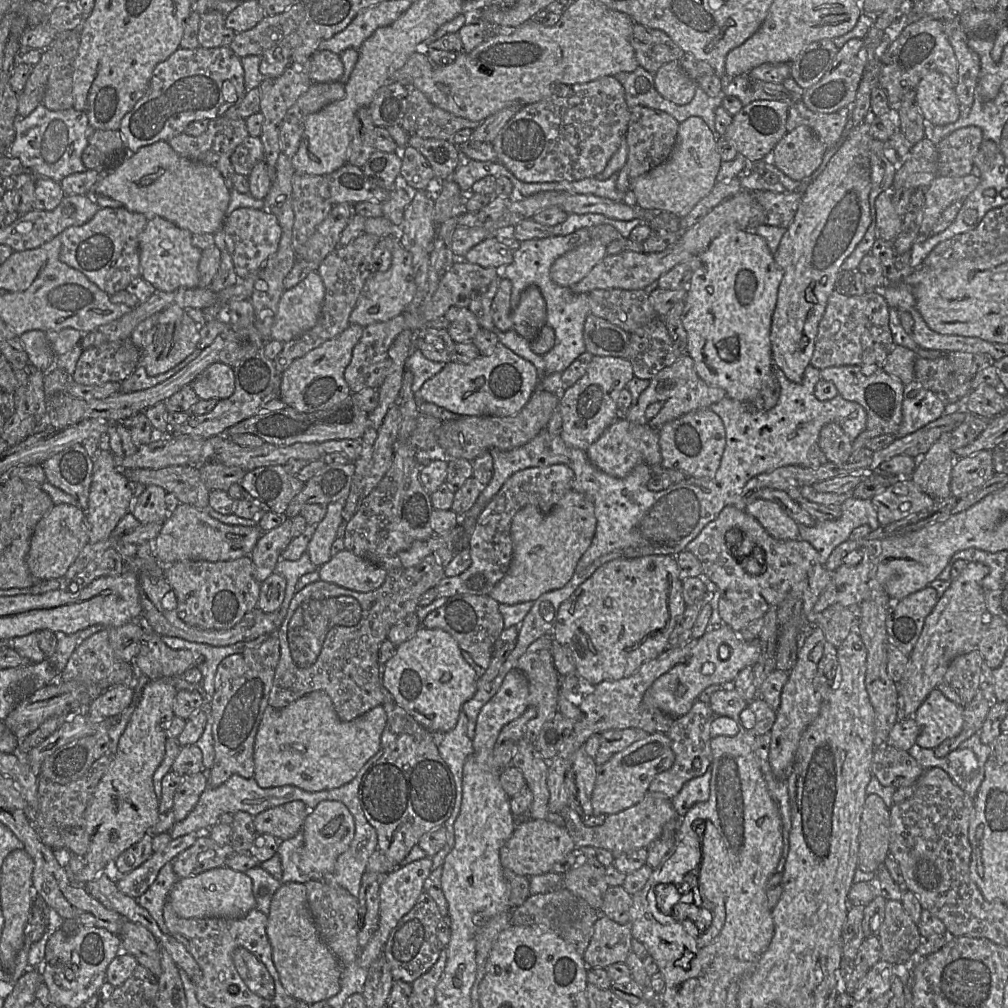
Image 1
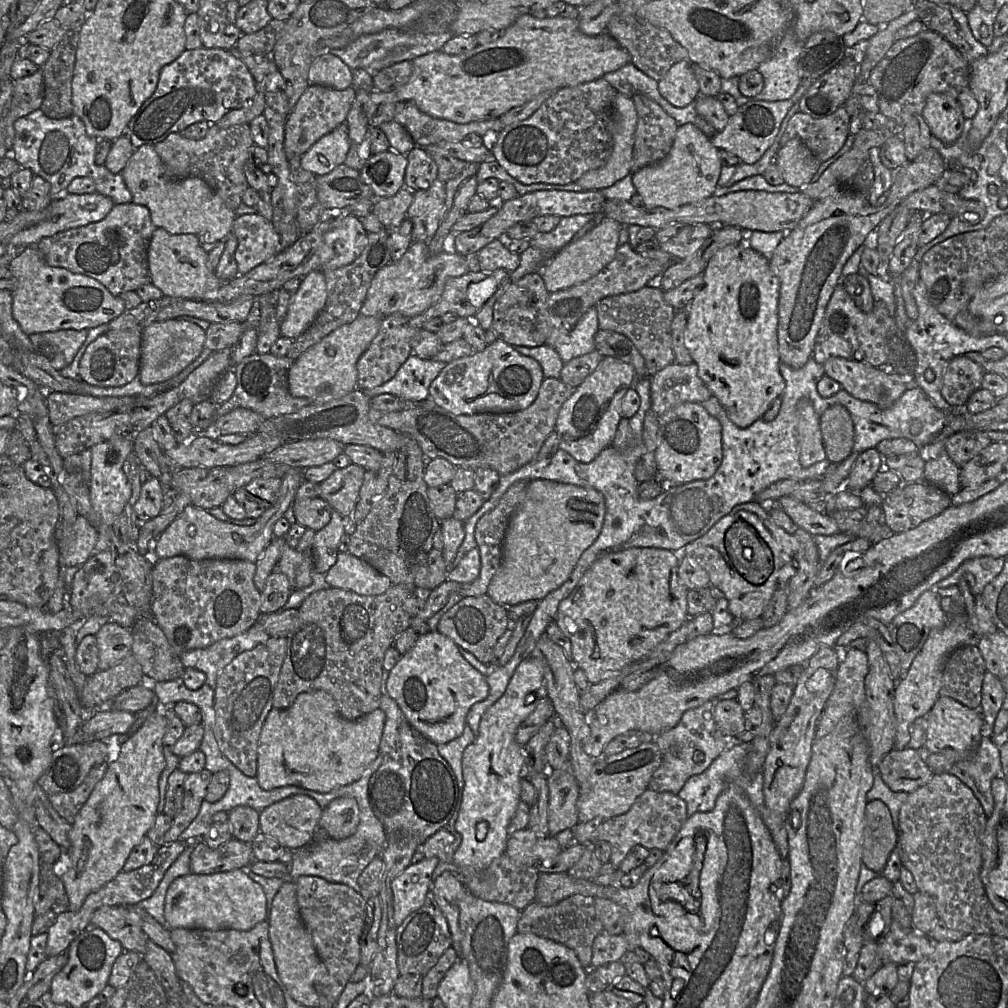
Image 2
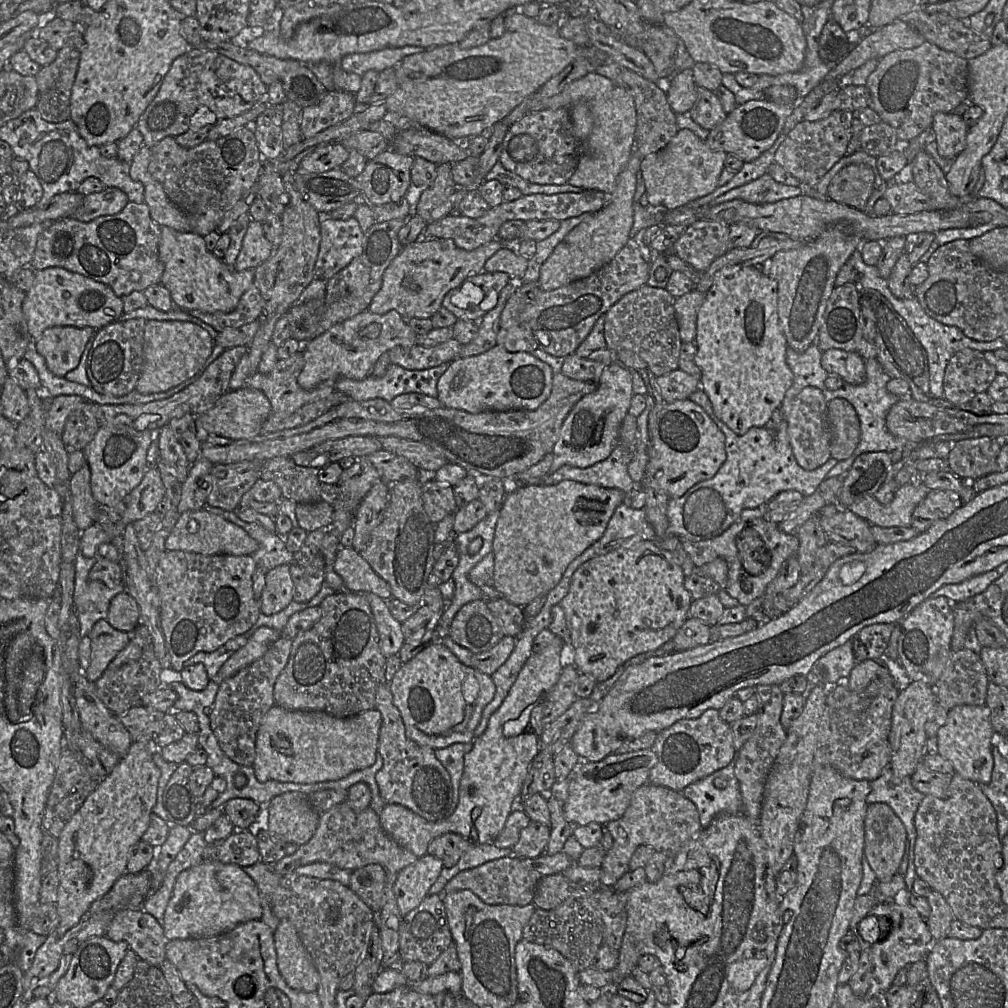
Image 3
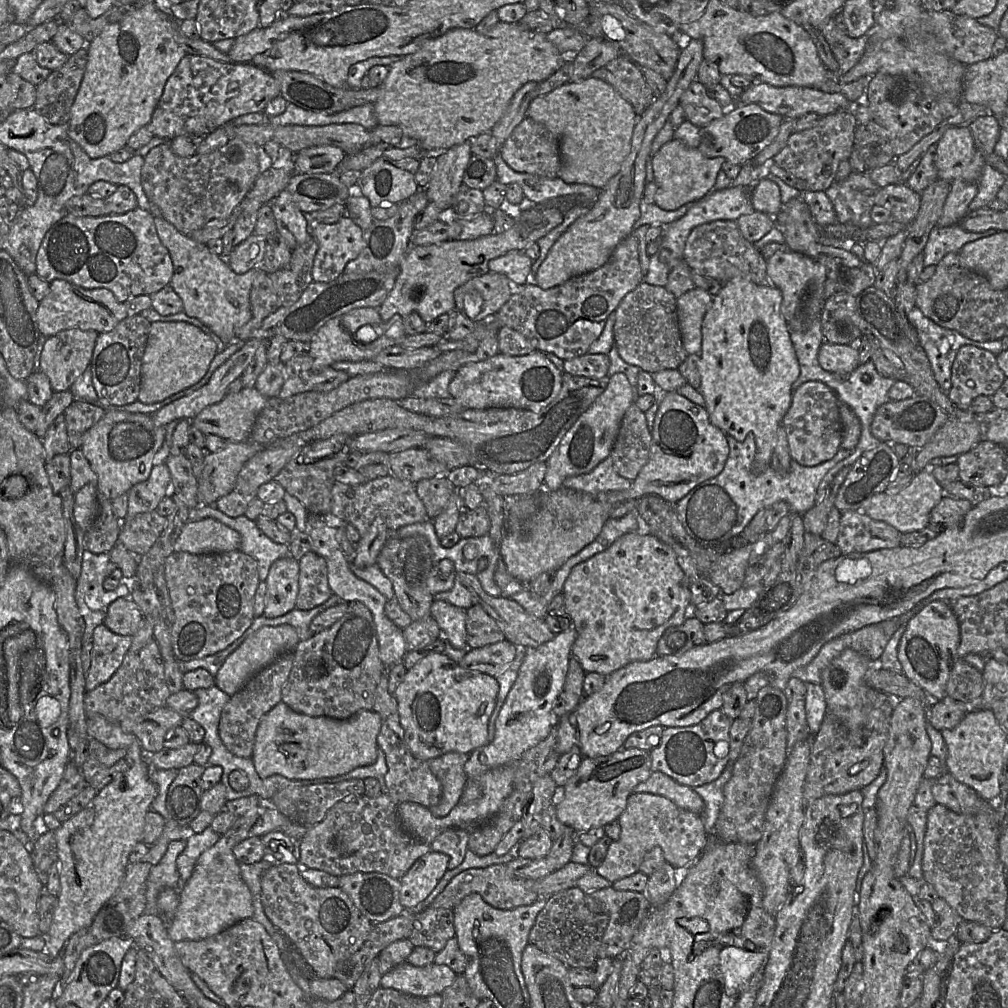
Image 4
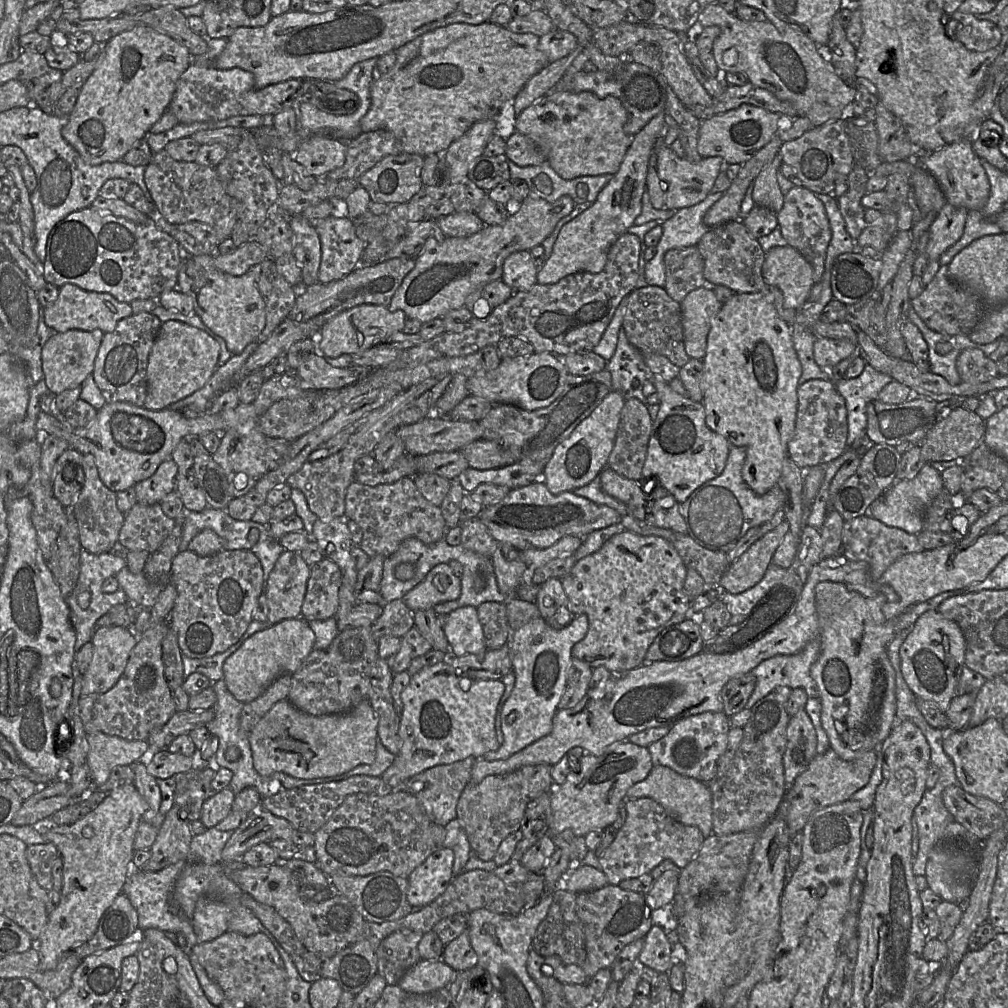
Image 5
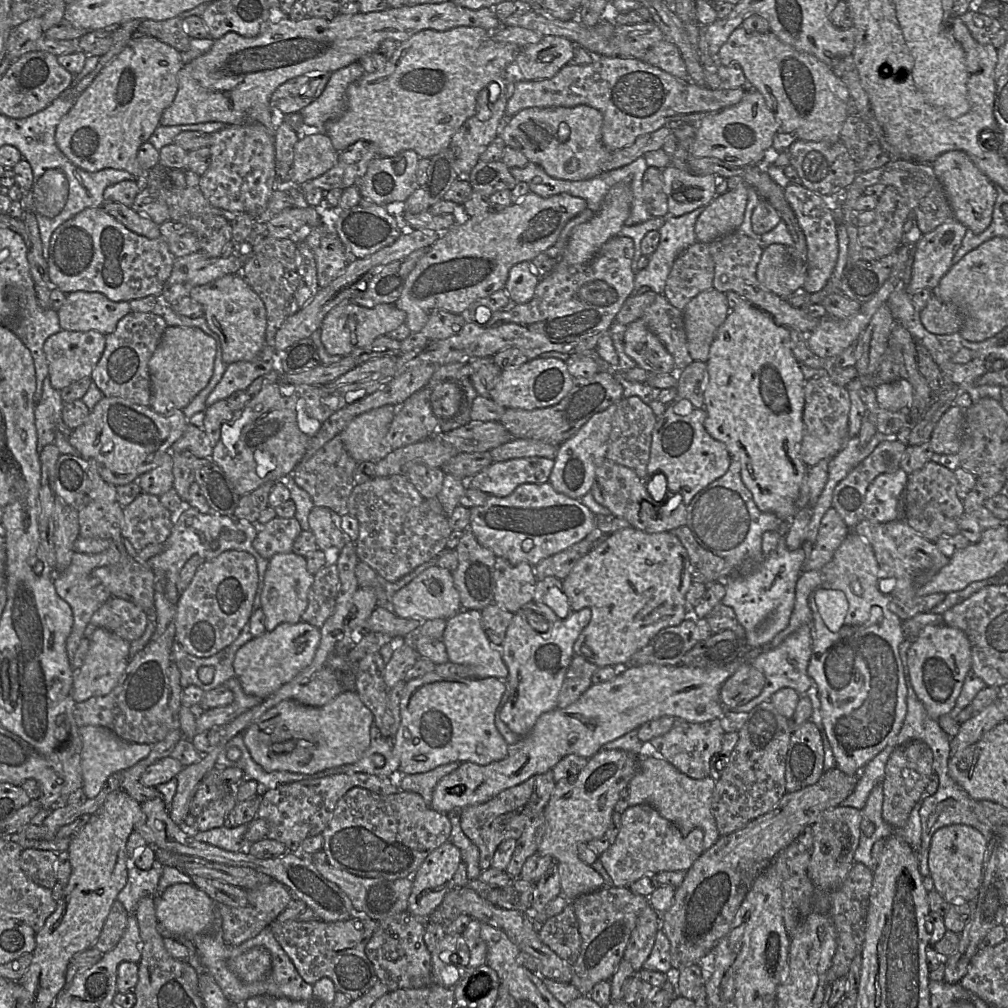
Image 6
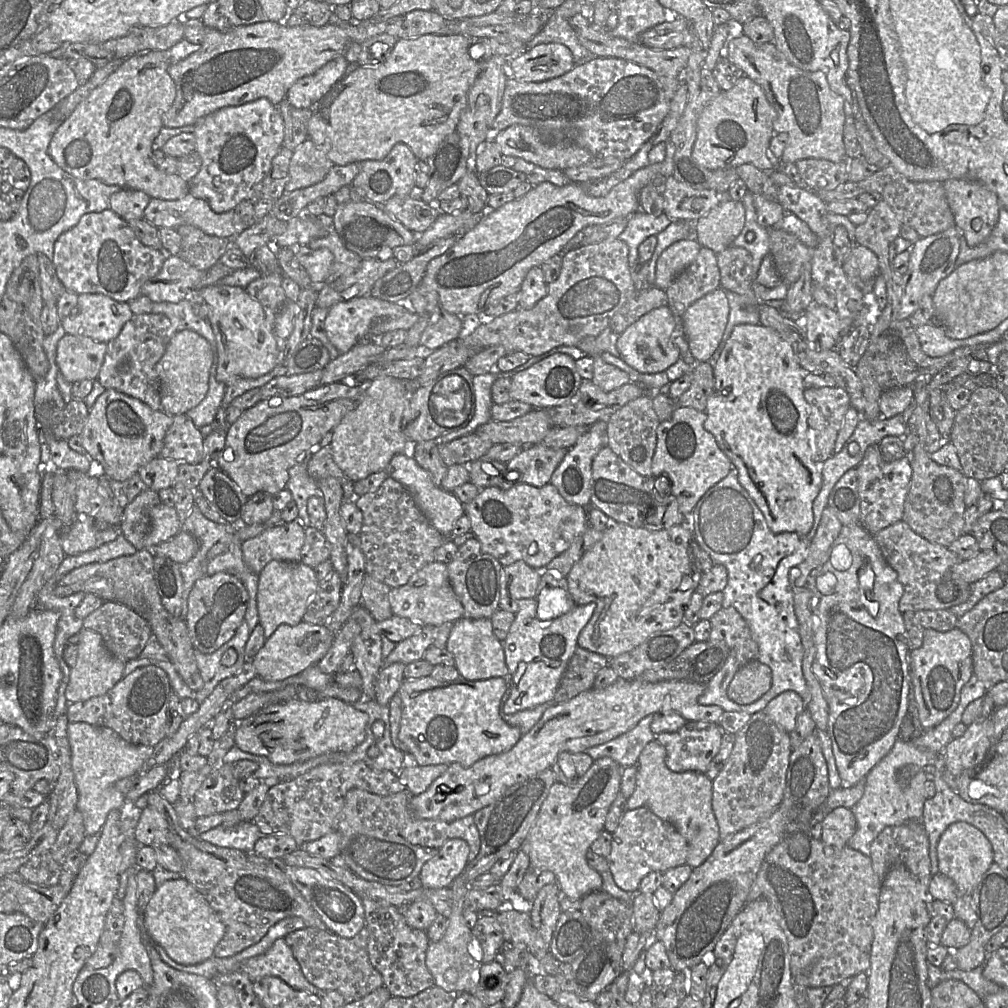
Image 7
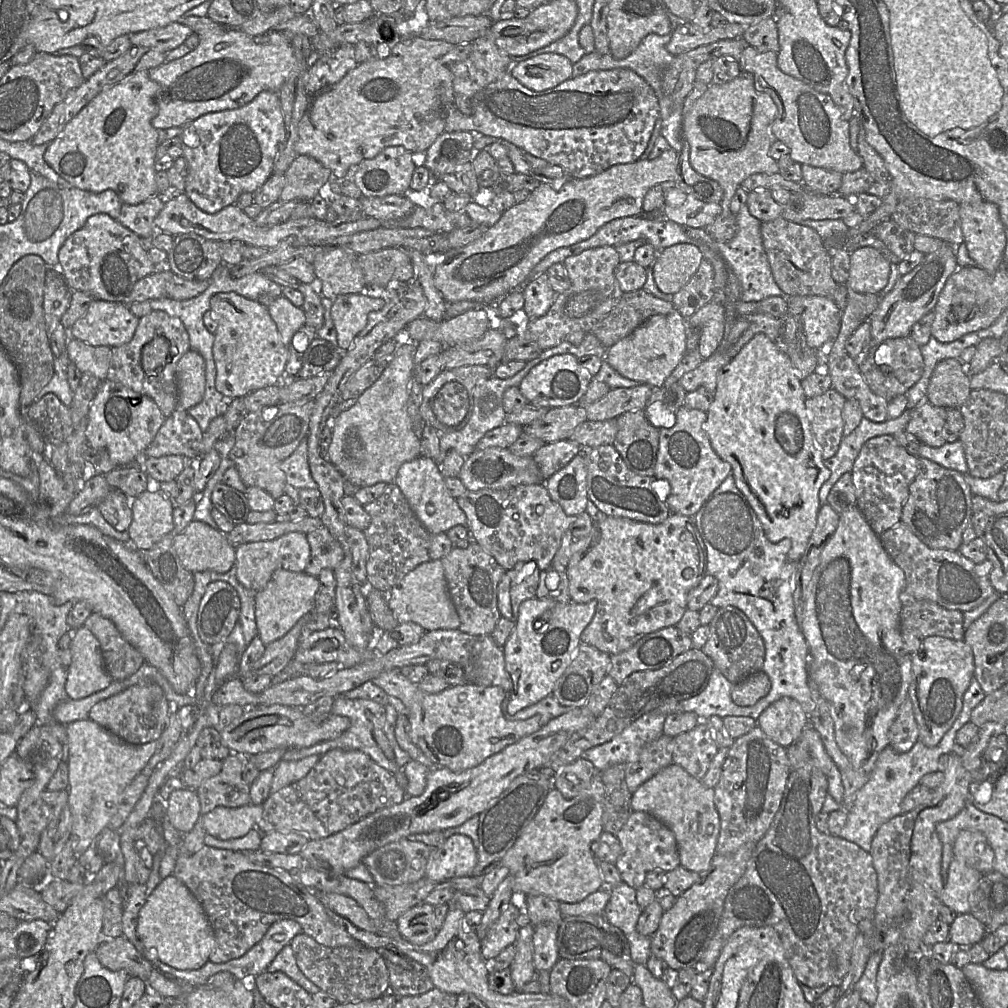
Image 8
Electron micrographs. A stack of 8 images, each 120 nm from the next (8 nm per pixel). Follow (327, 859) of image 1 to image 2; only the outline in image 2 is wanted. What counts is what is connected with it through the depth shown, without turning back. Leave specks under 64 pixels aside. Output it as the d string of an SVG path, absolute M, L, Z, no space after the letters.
M352 797L332 800L323 808L319 829L332 839L342 840L351 836L359 823L359 806Z

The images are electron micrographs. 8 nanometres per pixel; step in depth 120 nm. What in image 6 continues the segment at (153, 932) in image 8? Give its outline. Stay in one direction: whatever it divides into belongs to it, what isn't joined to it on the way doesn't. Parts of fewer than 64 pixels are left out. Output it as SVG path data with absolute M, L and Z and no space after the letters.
M178 883L169 886L161 896L155 898L155 914L159 926L166 932L164 937L193 939L207 932L215 922L216 903L194 884Z

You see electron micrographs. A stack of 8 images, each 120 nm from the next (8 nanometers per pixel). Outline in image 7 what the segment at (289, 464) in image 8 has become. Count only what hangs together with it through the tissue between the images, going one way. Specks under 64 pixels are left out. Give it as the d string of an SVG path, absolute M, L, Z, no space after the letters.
M305 457L301 463L289 470L289 479L286 485L286 489L291 493L292 501L296 504L299 511L297 521L305 528L310 526L307 512L308 499L313 496L323 496L323 492L320 490L317 482L307 472L308 461L309 459Z

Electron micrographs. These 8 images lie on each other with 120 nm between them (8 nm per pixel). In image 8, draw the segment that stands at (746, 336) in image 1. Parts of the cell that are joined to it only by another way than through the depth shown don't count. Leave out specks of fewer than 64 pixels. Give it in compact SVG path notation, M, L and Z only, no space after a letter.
M757 333L719 371L716 390L702 424L712 449L731 465L736 487L757 515L766 538L772 543L784 538L791 540L787 557L793 562L798 562L805 553L821 506L819 489L831 475L813 438L805 408L802 379L780 345L765 334Z

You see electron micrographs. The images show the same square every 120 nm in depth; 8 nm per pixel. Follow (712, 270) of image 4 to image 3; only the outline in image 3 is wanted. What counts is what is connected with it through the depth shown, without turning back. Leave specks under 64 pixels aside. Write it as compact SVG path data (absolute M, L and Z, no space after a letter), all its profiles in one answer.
M714 220L695 222L674 242L672 253L704 273L729 249L729 225Z

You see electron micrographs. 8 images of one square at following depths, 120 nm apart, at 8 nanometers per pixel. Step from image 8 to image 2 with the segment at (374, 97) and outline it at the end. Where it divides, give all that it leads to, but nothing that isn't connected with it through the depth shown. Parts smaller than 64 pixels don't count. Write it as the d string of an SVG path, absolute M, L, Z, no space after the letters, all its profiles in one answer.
M525 14L502 31L497 40L479 44L467 53L449 55L439 50L414 58L409 81L399 86L395 92L399 101L412 101L422 112L434 118L467 124L497 119L541 93L554 92L564 87L575 87L597 80L629 62L629 53L607 32L597 36L587 36L579 30L578 19L559 16L538 19Z

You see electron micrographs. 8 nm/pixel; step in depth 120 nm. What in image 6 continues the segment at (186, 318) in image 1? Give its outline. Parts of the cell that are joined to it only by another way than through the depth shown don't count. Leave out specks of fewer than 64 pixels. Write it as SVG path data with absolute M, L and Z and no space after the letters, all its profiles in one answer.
M168 326L148 364L151 382L149 407L160 415L170 415L175 410L186 408L212 378L215 357L215 340L199 327Z

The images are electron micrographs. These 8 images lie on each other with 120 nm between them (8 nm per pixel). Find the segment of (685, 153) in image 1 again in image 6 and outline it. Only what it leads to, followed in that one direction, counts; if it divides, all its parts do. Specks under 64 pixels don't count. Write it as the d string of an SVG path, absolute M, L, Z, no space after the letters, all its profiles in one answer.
M670 164L662 170L662 179L671 216L682 216L706 207L716 197L718 177L715 175L696 175Z

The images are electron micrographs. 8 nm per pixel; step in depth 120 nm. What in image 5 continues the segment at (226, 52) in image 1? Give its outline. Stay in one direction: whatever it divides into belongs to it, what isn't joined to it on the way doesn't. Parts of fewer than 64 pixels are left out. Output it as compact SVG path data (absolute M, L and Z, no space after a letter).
M193 62L181 75L168 109L180 124L220 121L233 116L275 115L299 107L302 85L301 79L289 79L257 89L254 75L247 70L220 70L210 63Z

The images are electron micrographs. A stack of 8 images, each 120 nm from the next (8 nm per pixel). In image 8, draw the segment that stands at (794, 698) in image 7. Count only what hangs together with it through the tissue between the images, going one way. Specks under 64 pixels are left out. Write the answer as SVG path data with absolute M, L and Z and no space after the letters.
M782 697L773 702L757 719L757 725L763 732L786 749L809 724L809 716L801 704L791 697Z

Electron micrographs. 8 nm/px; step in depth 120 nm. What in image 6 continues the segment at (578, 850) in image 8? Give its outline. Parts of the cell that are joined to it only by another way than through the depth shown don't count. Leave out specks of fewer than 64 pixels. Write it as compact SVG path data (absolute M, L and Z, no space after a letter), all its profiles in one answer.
M601 749L588 759L576 778L555 784L544 809L546 830L538 852L553 858L560 874L561 895L572 902L579 896L605 887L603 877L578 857L578 845L601 838L611 822L621 791L638 769L638 757L618 749Z

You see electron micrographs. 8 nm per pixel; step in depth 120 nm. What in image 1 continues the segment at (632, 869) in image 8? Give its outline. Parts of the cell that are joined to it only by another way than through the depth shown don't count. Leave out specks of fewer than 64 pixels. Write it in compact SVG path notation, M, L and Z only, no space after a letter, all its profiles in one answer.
M650 791L633 807L617 814L606 815L605 822L600 826L587 827L584 825L581 817L568 806L561 811L560 815L564 820L564 827L576 847L606 849L614 858L632 850L647 848L663 835L664 827L667 824L680 820L671 799L663 794Z

